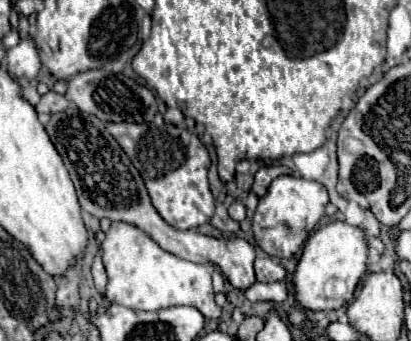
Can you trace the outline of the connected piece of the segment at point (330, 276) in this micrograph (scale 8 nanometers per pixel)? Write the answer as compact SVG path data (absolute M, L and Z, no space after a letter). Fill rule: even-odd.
M345 221L329 223L317 229L305 243L303 253L293 271L295 299L303 309L311 311L333 311L351 301L359 279L367 267L367 241L359 227L347 225Z

